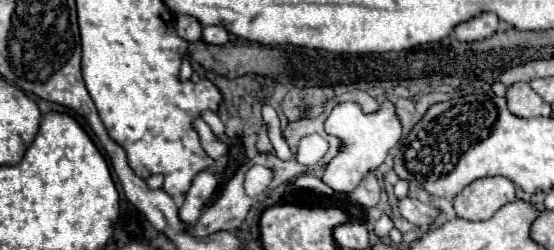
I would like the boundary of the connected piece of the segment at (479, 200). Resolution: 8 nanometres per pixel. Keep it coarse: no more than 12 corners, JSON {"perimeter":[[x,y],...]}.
{"perimeter":[[485,177],[453,201],[461,219],[485,221],[513,203],[515,183]]}

